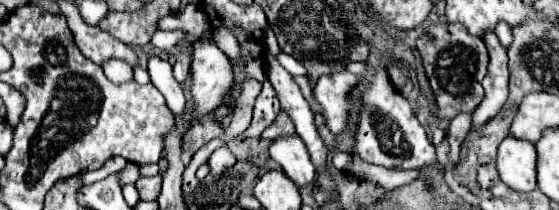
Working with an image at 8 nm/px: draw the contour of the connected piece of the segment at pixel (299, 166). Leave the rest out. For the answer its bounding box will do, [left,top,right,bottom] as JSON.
[270,136,318,186]

